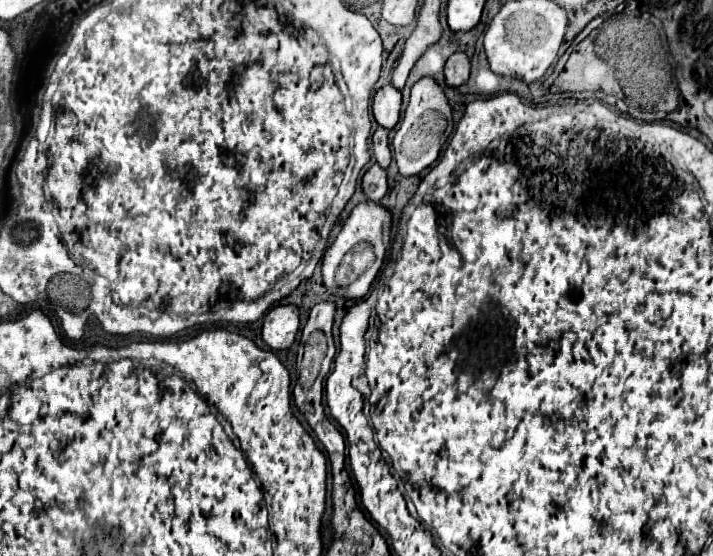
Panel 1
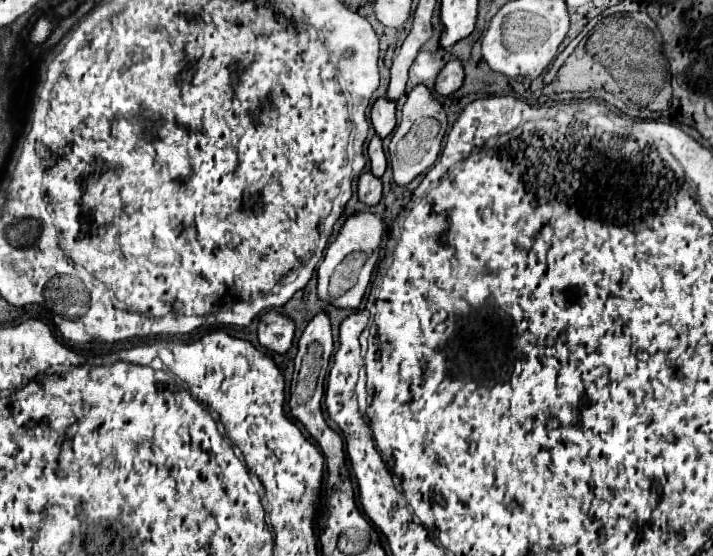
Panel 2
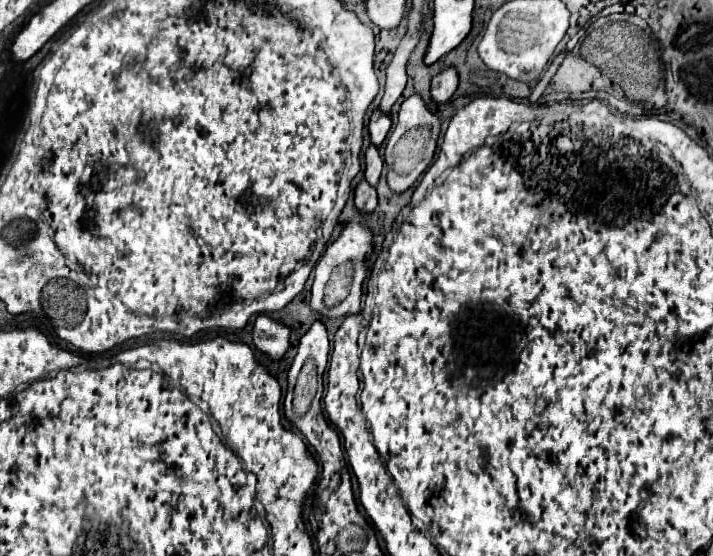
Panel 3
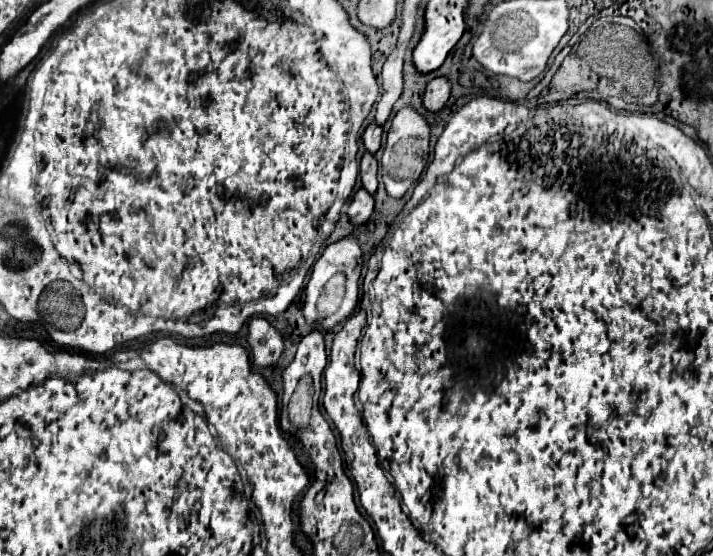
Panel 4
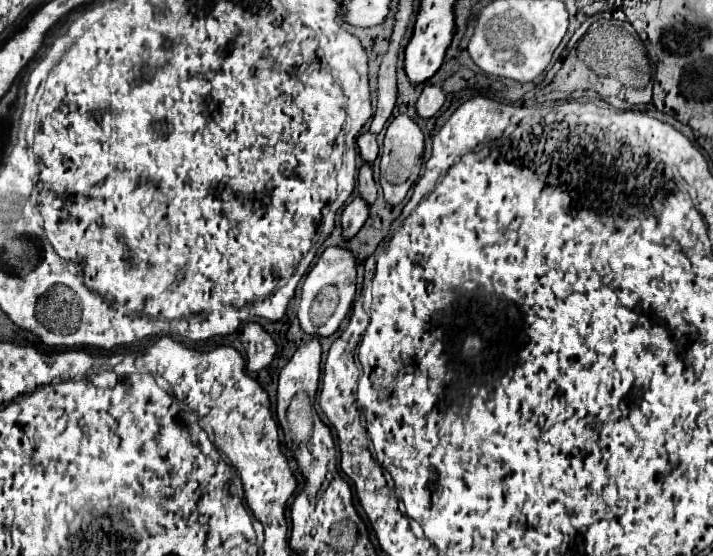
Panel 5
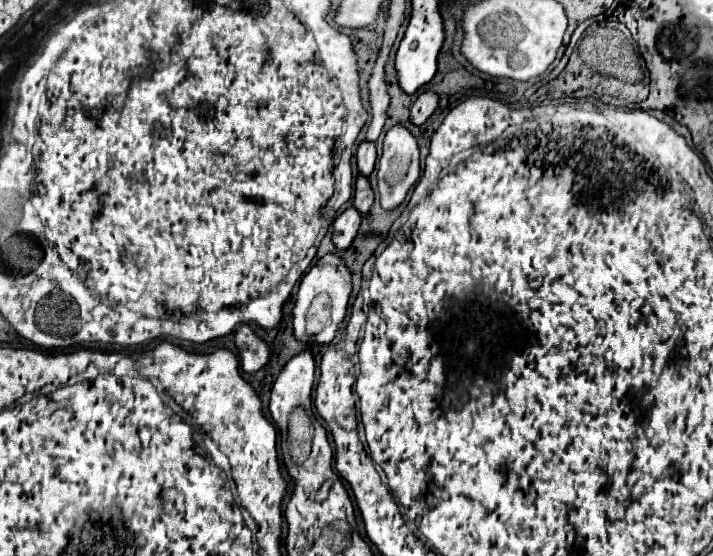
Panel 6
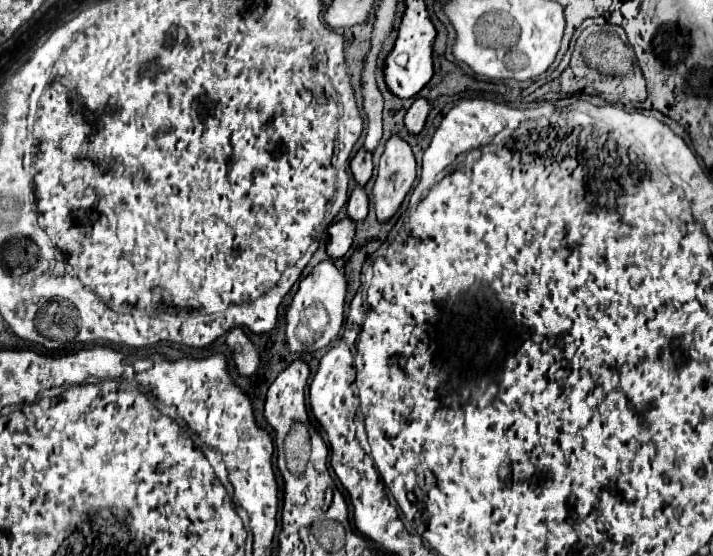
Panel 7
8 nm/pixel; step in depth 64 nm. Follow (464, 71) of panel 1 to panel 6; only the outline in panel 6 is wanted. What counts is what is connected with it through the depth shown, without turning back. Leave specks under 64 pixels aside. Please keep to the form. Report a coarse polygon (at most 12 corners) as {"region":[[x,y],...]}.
{"region":[[420,94],[410,108],[410,122],[422,126],[436,108],[438,94]]}

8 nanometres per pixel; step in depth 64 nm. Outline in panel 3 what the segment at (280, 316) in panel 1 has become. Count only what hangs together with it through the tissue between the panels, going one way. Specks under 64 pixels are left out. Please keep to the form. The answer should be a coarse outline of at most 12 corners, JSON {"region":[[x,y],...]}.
{"region":[[258,316],[252,342],[270,360],[290,346],[290,328]]}

